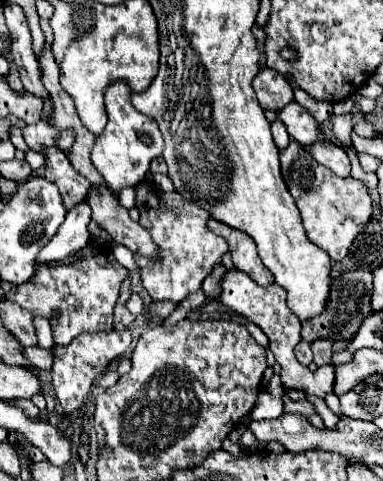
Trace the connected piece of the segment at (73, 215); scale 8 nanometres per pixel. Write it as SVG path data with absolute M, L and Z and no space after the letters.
M86 203L74 205L68 211L68 215L66 215L64 223L60 225L58 233L54 235L54 239L46 247L42 247L42 251L38 253L38 263L58 261L58 259L64 259L70 253L82 249L84 243L90 241L88 223L90 223L90 207Z

